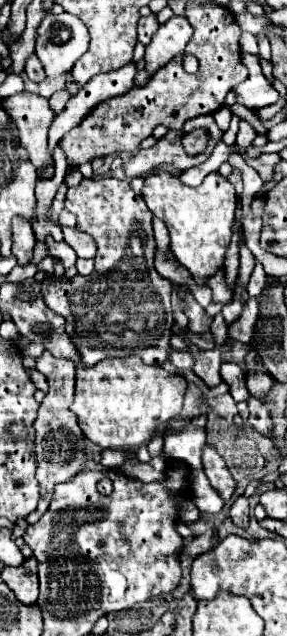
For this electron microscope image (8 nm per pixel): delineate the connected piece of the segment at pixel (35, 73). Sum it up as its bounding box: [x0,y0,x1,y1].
[25,55,45,83]

